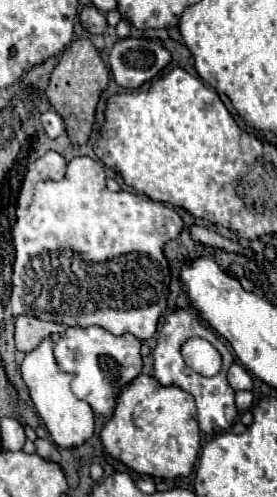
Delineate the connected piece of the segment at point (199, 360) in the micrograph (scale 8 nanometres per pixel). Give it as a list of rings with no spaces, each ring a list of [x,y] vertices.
[[[187,338],[181,346],[181,356],[185,364],[201,376],[215,376],[221,370],[219,352],[203,338]]]

